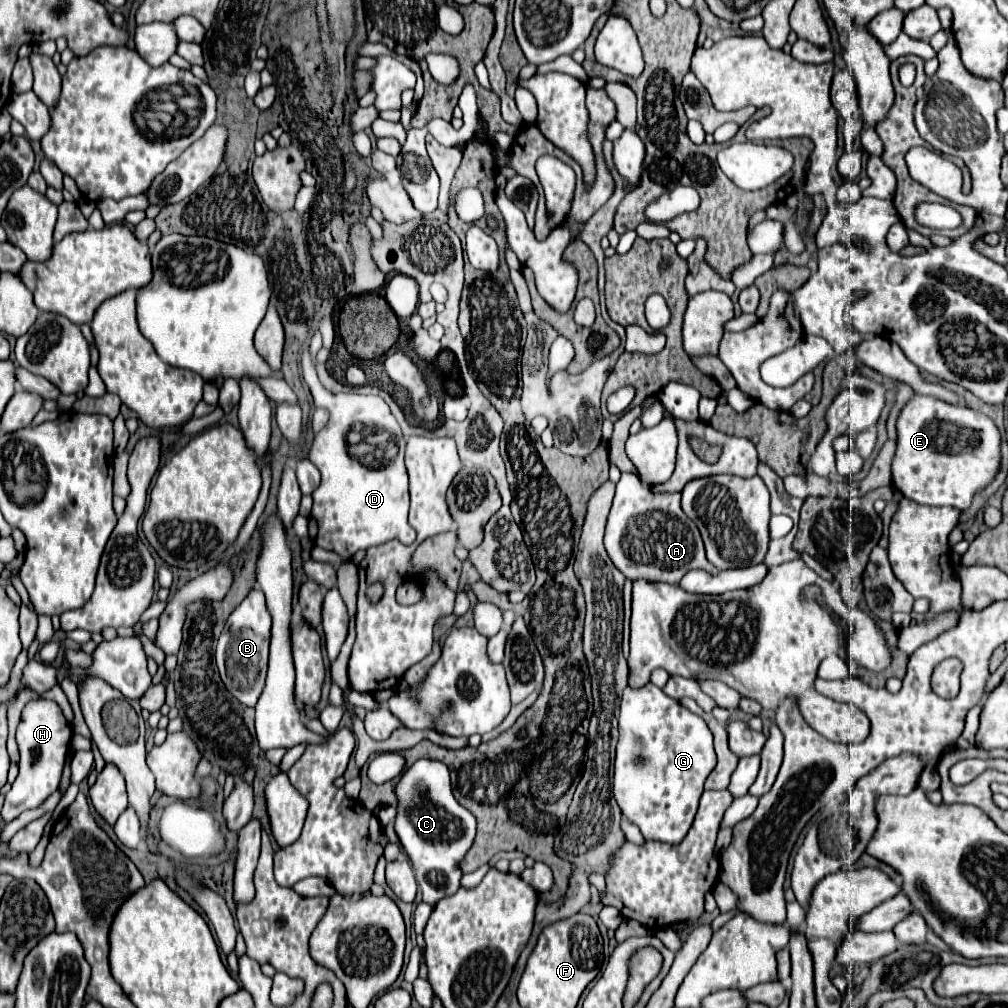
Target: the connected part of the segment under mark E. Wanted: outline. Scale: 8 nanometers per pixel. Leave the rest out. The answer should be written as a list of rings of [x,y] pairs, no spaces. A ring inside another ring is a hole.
[[[931,395],[913,397],[897,421],[897,453],[893,459],[893,485],[921,505],[951,505],[959,511],[971,507],[973,497],[999,473],[1001,433],[993,419],[971,409],[945,403]]]

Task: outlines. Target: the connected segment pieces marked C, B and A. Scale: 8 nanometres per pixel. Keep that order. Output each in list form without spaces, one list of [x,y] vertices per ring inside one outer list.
[[[419,759],[415,765],[405,769],[403,781],[397,785],[397,799],[395,831],[415,867],[423,901],[435,905],[443,897],[457,893],[461,887],[463,871],[459,863],[465,859],[475,841],[477,821],[455,801],[449,783],[449,769],[439,761]]]
[[[251,591],[231,613],[231,619],[227,621],[227,627],[223,629],[215,649],[215,663],[219,667],[227,691],[231,691],[231,695],[235,695],[247,707],[255,707],[257,699],[263,693],[269,663],[269,641],[271,613],[267,611],[265,595],[263,591]]]
[[[621,473],[605,527],[605,549],[615,567],[629,581],[645,579],[677,585],[691,569],[705,569],[711,575],[719,573],[719,569],[707,561],[699,529],[683,513],[679,501],[681,493],[653,493],[641,485],[637,475]]]

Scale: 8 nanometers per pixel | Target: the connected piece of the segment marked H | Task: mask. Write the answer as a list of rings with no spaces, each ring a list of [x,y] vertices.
[[[35,699],[25,705],[21,723],[15,733],[15,739],[17,739],[17,745],[21,751],[19,775],[17,775],[11,791],[5,795],[5,805],[1,811],[1,817],[5,821],[13,821],[23,811],[39,807],[59,787],[71,737],[73,737],[73,729],[69,725],[69,721],[63,717],[61,707],[55,701]]]

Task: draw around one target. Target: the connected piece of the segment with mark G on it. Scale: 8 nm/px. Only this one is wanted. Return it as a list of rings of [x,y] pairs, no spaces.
[[[653,683],[641,689],[625,689],[619,715],[613,795],[621,813],[641,829],[647,841],[677,845],[685,839],[697,813],[703,783],[713,767],[713,735],[701,717],[663,695],[663,689]]]

